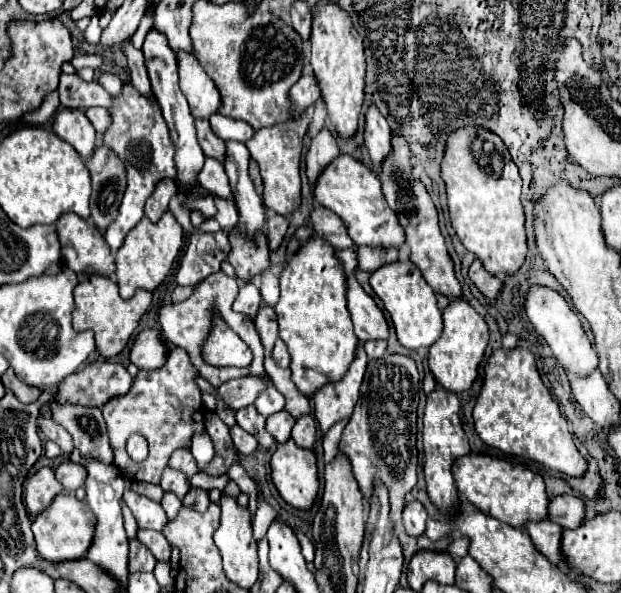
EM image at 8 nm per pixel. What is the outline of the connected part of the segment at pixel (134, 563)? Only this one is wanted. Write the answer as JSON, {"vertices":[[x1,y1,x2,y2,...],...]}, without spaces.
{"vertices":[[136,538,128,540,128,546,130,546,128,570,130,572,152,572,156,566,156,558,150,554,150,550,146,550,146,546,142,546,142,542,138,542]]}

